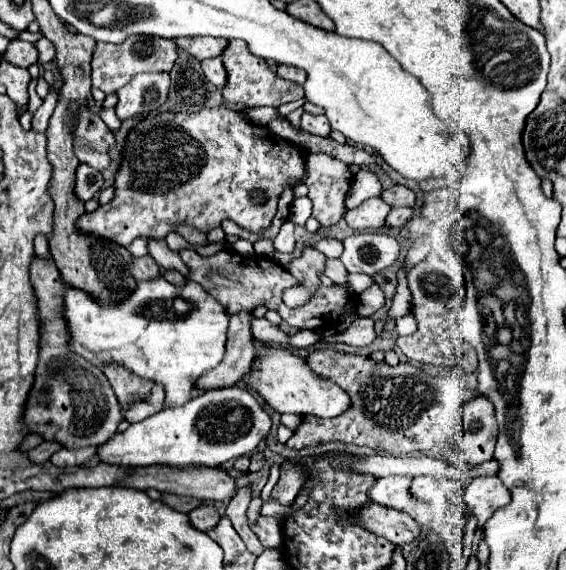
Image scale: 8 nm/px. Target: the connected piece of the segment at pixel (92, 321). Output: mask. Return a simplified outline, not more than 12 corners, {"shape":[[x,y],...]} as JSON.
{"shape":[[139,280],[115,304],[65,286],[71,352],[163,384],[223,360],[229,316],[199,284]]}

